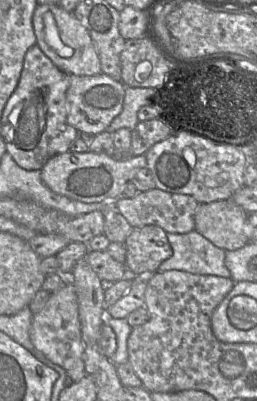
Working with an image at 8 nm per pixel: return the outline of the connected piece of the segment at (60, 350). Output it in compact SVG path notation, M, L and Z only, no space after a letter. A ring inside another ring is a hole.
M66 283L58 291L51 293L43 308L33 314L30 339L36 350L66 371L70 382L78 382L87 375L83 361L84 345L78 298L73 284Z

